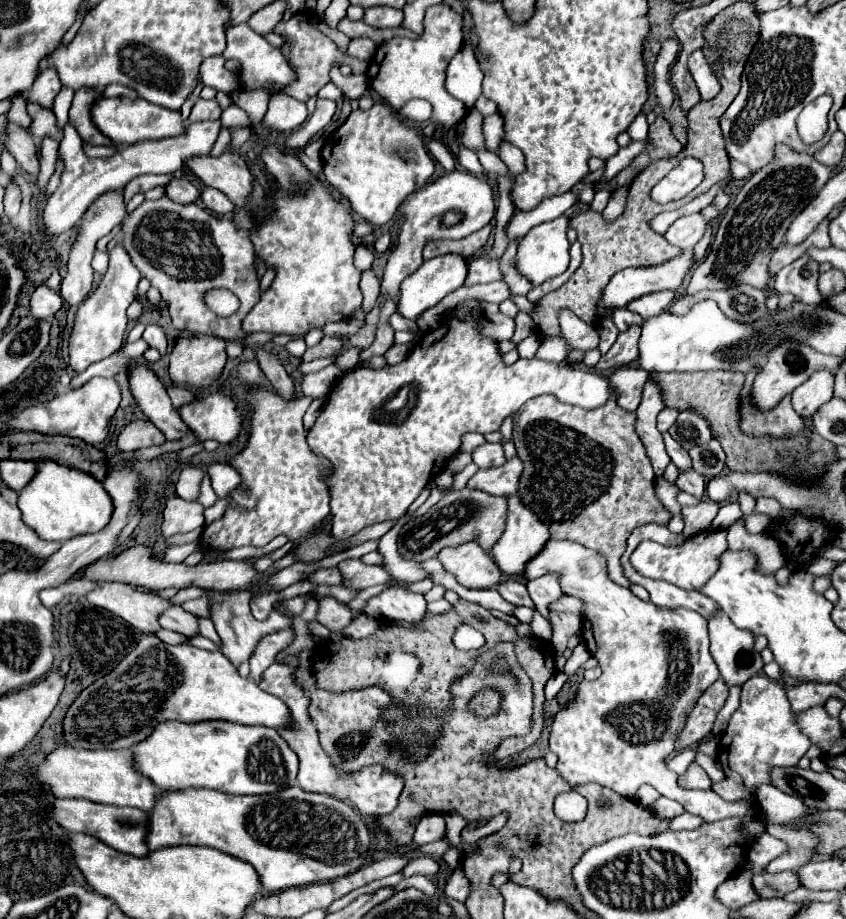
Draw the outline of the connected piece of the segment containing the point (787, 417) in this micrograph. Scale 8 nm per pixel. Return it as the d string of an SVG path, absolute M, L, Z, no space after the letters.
M758 368L746 374L746 382L744 382L744 392L742 392L742 430L748 434L756 434L756 436L776 436L776 438L790 438L796 436L802 428L804 428L804 420L794 412L792 404L790 404L790 396L784 396L778 406L770 408L768 412L756 412L756 408L752 408L750 400L750 388L752 382L758 374Z

